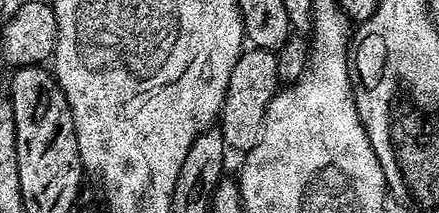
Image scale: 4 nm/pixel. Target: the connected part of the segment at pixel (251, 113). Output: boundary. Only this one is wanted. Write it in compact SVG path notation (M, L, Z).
M252 47L240 54L238 63L231 72L230 83L227 84L218 123L227 148L245 153L256 145L260 138L266 107L280 85L278 77L277 54L273 50Z

